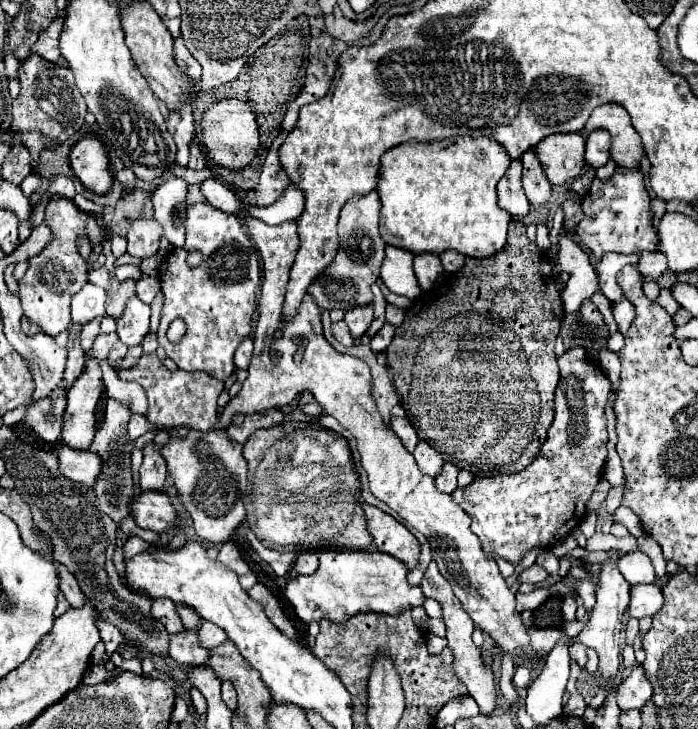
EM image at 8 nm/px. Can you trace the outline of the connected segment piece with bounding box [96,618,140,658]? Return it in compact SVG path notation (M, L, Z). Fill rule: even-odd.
M98 618L96 626L98 626L98 630L100 630L100 640L104 642L109 658L116 652L117 646L122 646L122 644L132 646L132 648L140 648L140 646L138 646L134 640L126 638L126 636L124 636L124 634L122 634L122 632L120 632L116 626L108 624L104 618Z

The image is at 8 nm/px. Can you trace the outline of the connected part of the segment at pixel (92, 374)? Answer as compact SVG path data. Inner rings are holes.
M90 358L78 376L78 380L68 390L68 406L64 412L62 440L74 450L88 450L96 432L96 404L100 400L102 388L100 362Z

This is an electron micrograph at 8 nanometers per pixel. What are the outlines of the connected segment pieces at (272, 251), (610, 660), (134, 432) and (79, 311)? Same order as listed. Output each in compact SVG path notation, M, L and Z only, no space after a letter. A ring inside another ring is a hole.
M248 216L244 226L262 256L262 294L258 306L260 318L254 332L254 356L248 368L248 378L238 396L224 408L220 416L222 426L228 426L236 412L254 414L268 408L282 408L298 398L304 390L312 390L326 414L334 416L342 426L346 426L346 430L354 434L358 452L362 456L362 466L370 480L370 492L396 510L400 518L404 518L414 530L426 536L440 574L448 580L454 596L462 602L462 608L468 612L476 628L484 630L502 652L514 654L532 664L540 664L544 654L532 650L528 630L522 622L522 616L516 612L516 598L506 580L500 576L498 564L486 558L478 536L470 530L470 516L452 500L450 494L444 494L436 488L434 478L420 472L412 452L408 452L392 428L382 422L372 398L372 376L366 362L348 354L340 354L326 342L320 324L320 308L310 294L304 296L294 320L284 320L282 304L286 296L288 272L298 252L296 224L284 222L278 226L268 226L262 220ZM276 332L282 332L284 336L274 340ZM298 336L306 336L306 344L298 344ZM270 350L278 352L278 362L272 362Z
M612 550L608 560L602 564L602 572L600 572L600 580L597 583L596 589L596 604L594 610L588 618L588 626L580 632L580 636L576 640L580 640L584 646L590 646L596 650L598 654L598 674L602 678L602 682L610 682L612 678L616 678L618 670L620 670L620 633L622 626L622 614L626 610L626 602L630 600L630 584L622 578L622 574L618 572L616 562L622 558L620 550Z
M132 414L130 422L128 422L128 434L130 434L130 440L134 443L142 434L146 434L148 430L167 429L165 427L152 426L146 416L138 416L138 414Z
M88 282L72 298L72 322L86 324L96 316L104 316L106 314L104 302L106 302L106 292L100 286Z

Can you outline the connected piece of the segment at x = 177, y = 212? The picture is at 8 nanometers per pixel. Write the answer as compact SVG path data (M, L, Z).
M170 176L162 186L158 186L152 192L152 202L156 210L154 218L162 222L164 238L174 246L182 246L184 242L186 194L188 194L186 180L174 176Z

